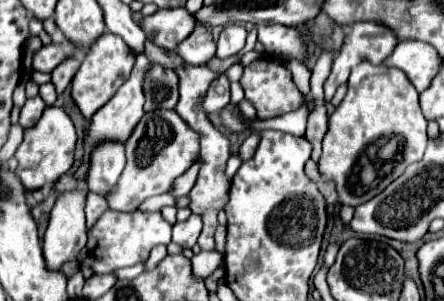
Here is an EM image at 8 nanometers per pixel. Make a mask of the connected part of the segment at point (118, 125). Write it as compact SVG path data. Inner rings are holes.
M141 53L137 55L137 61L135 61L135 67L133 67L133 73L129 77L127 83L123 83L123 87L119 87L119 91L107 101L107 105L103 105L91 119L91 127L89 127L89 133L85 137L85 153L83 153L83 163L81 167L75 171L75 177L77 179L85 179L87 177L87 167L89 167L89 159L91 159L91 149L95 149L99 143L107 143L107 141L113 141L113 143L125 143L129 137L131 137L131 131L137 127L139 119L143 117L143 103L145 103L145 97L143 97L143 89L141 89L141 83L143 83L143 75L147 73L147 67L149 67L149 59Z

